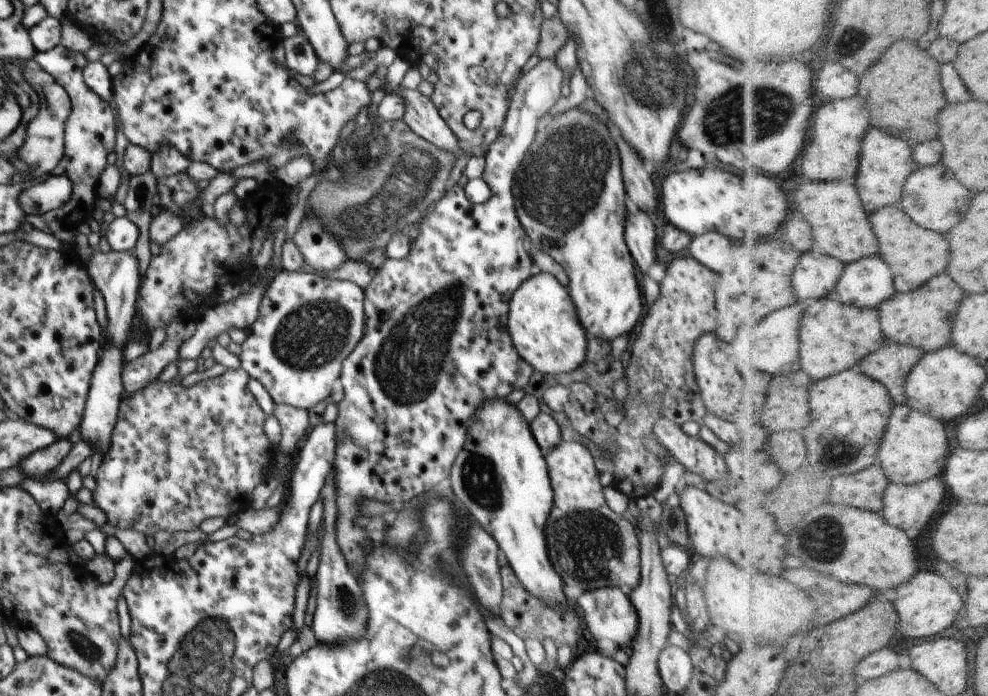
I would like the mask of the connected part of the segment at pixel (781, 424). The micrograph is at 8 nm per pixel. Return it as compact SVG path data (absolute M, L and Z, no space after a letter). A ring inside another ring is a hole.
M805 370L792 376L778 376L770 384L768 402L766 402L761 419L762 426L768 430L768 434L774 434L784 430L805 431L812 424L811 390L815 381Z

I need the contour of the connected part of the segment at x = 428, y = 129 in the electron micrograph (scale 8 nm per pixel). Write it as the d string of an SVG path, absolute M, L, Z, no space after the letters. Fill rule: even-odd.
M401 85L392 90L391 94L398 94L404 100L406 112L402 120L417 136L440 150L452 152L454 156L458 157L462 153L454 132L440 117L429 98L418 89L408 90Z

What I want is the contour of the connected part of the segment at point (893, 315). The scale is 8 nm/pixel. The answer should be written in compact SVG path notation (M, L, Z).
M944 272L932 278L916 292L896 292L880 306L883 330L887 339L909 346L922 348L926 353L938 352L954 342L956 320L960 315L960 308L969 295L960 288L949 272Z

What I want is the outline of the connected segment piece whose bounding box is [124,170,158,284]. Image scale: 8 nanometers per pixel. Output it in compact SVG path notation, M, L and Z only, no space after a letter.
M148 170L146 174L131 177L130 182L124 208L126 208L126 217L138 228L138 242L134 251L138 258L142 284L142 276L146 274L152 258L149 246L149 225L153 218L152 208L158 199L157 180L151 170Z

